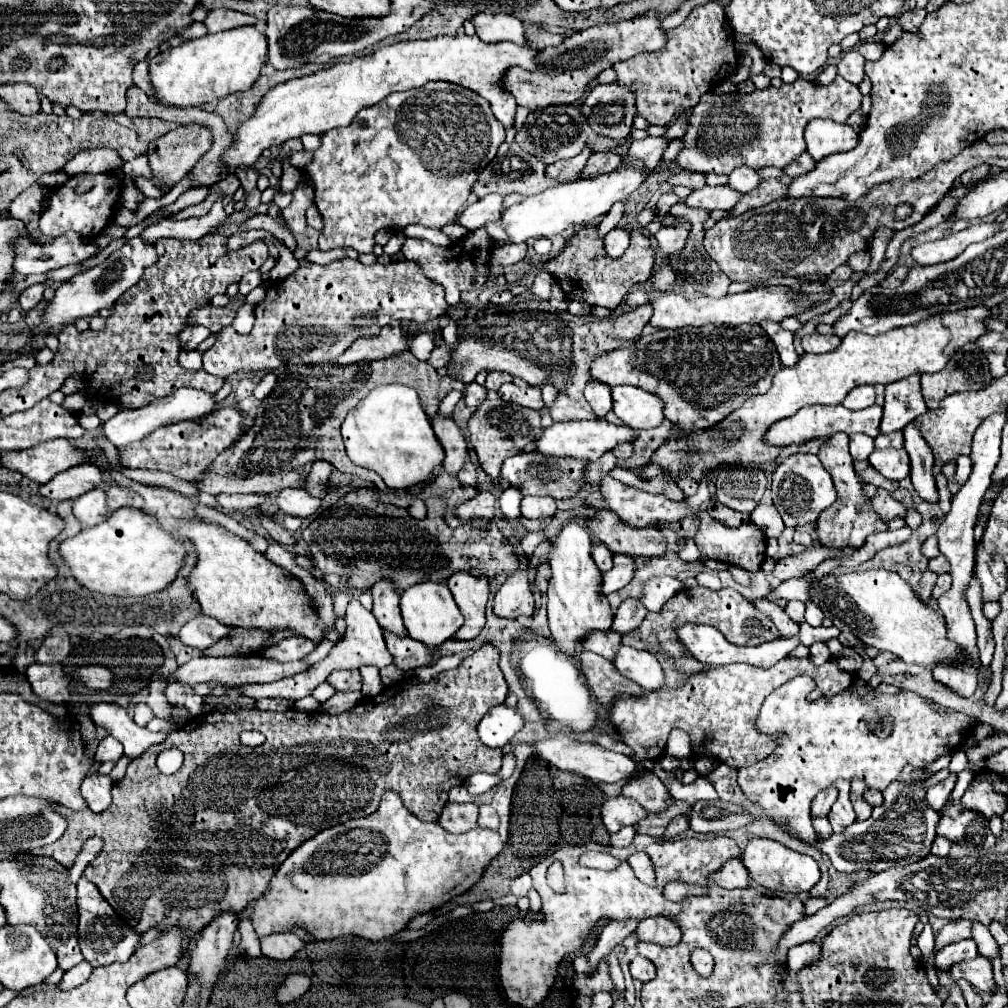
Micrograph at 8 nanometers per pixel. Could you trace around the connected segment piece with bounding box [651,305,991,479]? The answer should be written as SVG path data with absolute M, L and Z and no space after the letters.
M985 305L979 307L971 307L971 309L961 309L955 313L941 313L941 315L933 315L927 317L925 321L917 323L917 325L907 325L907 327L897 327L891 329L887 333L879 333L879 335L867 335L867 333L847 333L847 337L841 339L841 345L831 351L831 353L823 353L823 355L803 355L795 367L783 367L775 377L773 377L773 385L765 395L755 395L751 399L747 399L743 403L741 409L733 411L725 421L721 421L721 425L717 425L715 429L709 429L707 433L695 433L695 437L691 437L691 441L679 441L675 437L675 429L673 429L673 439L663 445L663 449L659 453L655 453L655 457L651 461L659 463L667 475L685 475L689 473L693 479L703 479L703 475L709 473L709 469L715 467L717 463L729 461L729 455L733 455L737 461L741 463L765 463L765 461L773 461L777 459L777 453L781 449L775 449L771 445L763 445L763 429L767 429L767 425L783 419L783 417L791 417L795 415L801 407L805 405L833 405L833 403L841 403L845 399L845 395L857 387L857 385L887 385L899 379L905 379L913 373L937 373L941 371L949 359L953 357L955 351L959 351L965 343L975 341L977 337L983 335L983 327L985 321L991 317L991 311Z

